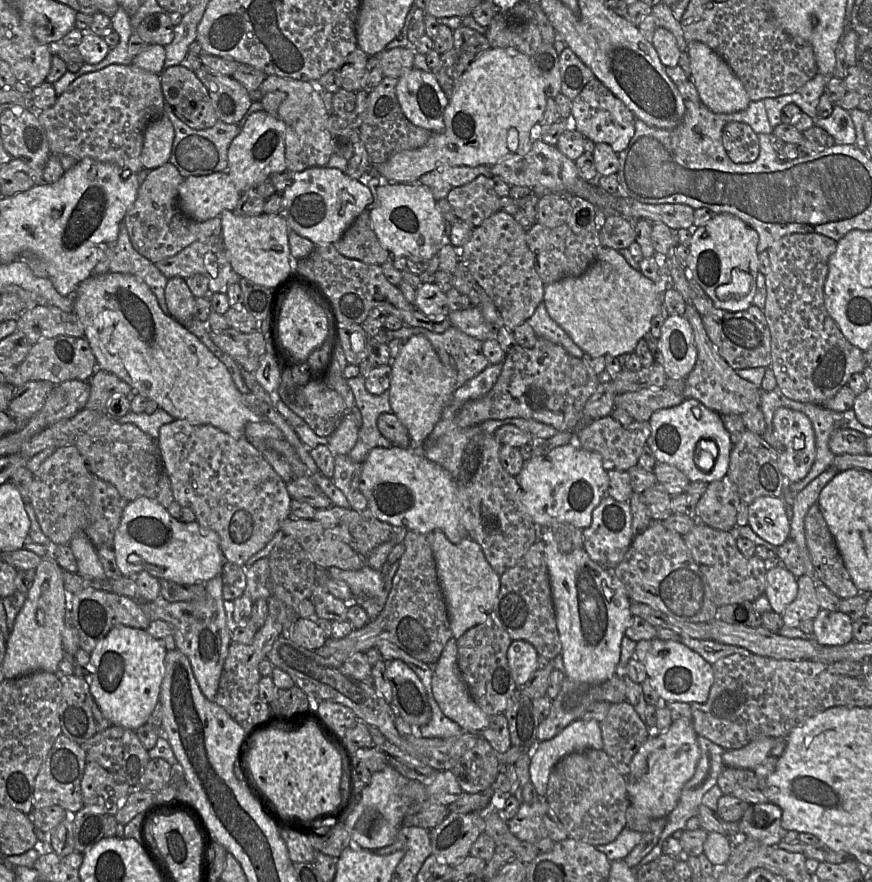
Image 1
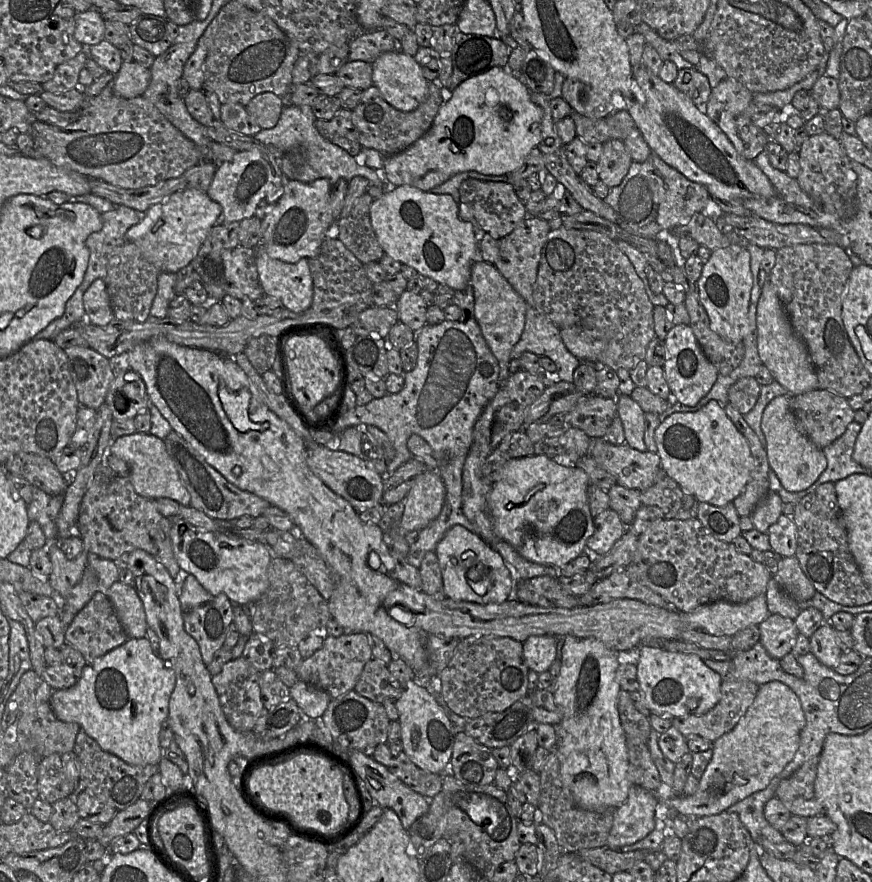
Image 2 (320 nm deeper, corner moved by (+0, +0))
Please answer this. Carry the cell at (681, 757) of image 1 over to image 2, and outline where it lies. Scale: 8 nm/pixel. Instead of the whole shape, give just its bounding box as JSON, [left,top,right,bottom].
[607,785,659,850]

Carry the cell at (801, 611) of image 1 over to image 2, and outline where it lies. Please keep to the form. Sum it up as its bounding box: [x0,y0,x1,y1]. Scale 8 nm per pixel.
[759,614,799,659]

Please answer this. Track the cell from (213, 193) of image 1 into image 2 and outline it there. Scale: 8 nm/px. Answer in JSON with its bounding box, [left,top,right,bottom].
[126,189,222,273]

